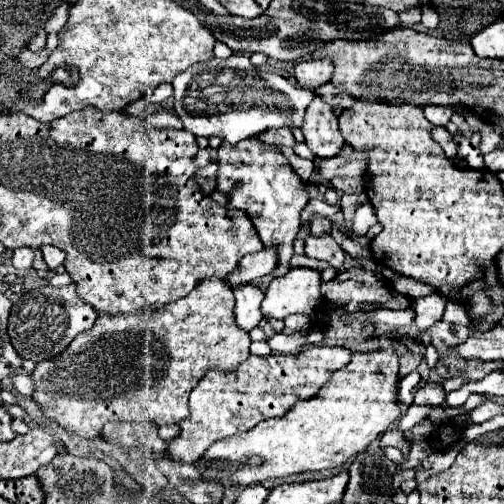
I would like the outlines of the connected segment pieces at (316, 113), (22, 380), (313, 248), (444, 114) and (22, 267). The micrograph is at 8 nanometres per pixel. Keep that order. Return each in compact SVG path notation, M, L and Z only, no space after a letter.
M317 96L315 102L305 112L305 124L301 126L301 132L305 136L305 144L315 156L333 158L341 152L345 142L341 138L337 118L333 116L333 108L325 104L321 96Z
M15 374L15 376L13 376L13 386L17 388L17 392L19 392L21 396L27 396L27 398L31 398L31 394L35 392L35 390L33 390L35 384L33 384L33 380L31 380L29 374Z
M331 234L313 236L313 240L307 238L305 254L307 254L309 258L325 260L325 262L329 262L329 264L335 266L335 268L341 268L341 266L343 266L343 260L345 260L345 252L343 252L343 248L333 240Z
M425 106L423 112L425 112L425 118L429 122L433 122L435 126L443 126L445 128L447 122L451 120L453 108L449 108L449 106Z
M23 246L23 248L15 248L13 250L13 266L19 270L19 272L27 272L29 268L31 268L31 264L33 264L33 250L31 248L27 248L27 246Z

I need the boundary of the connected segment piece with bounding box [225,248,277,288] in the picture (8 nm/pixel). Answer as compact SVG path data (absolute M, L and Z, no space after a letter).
M263 248L261 252L249 254L239 260L239 266L227 274L225 282L229 288L237 288L243 284L251 284L253 280L271 274L277 266L277 252L275 248Z

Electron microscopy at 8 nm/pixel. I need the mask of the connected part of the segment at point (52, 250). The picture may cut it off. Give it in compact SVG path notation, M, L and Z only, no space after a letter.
M43 246L41 252L43 252L43 258L45 258L45 262L47 262L47 266L51 270L55 270L57 266L61 266L63 260L65 260L65 252L59 250L59 248L55 248L55 246Z

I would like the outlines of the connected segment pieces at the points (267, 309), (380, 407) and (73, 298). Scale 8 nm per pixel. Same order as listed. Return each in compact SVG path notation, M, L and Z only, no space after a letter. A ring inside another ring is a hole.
M291 268L285 278L273 278L265 292L263 314L283 320L289 314L315 314L321 306L321 274L313 268Z
M393 346L373 352L355 352L351 362L337 370L315 394L315 398L297 402L285 416L269 418L245 434L215 442L199 464L201 468L207 468L213 458L235 464L237 470L231 474L235 486L249 486L267 478L287 478L291 474L337 468L351 456L363 452L401 416L397 386L399 356ZM251 454L263 456L265 464L247 466L245 458Z
M45 284L21 294L13 302L11 316L9 316L9 336L13 348L21 358L43 362L61 354L71 344L71 340L77 334L89 330L95 324L95 320L97 320L97 312L91 306L85 306L81 298L77 298L73 284L61 288L51 288Z

